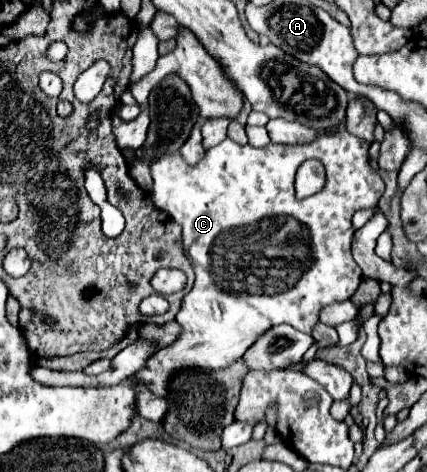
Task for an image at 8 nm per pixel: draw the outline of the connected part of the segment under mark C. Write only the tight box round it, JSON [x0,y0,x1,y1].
[136,130,384,396]

